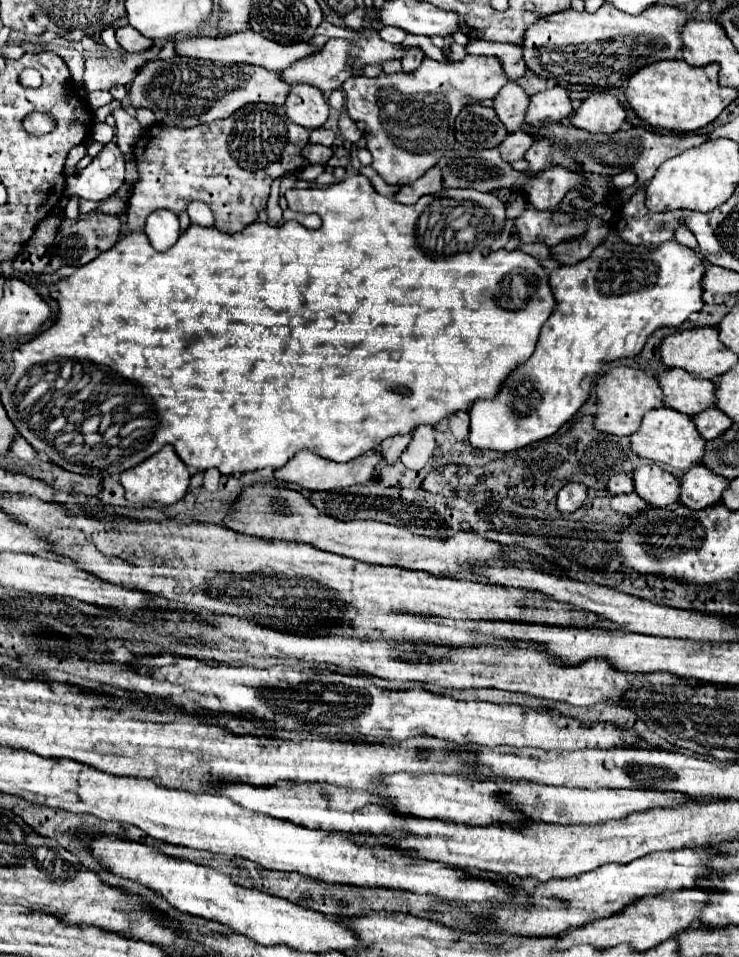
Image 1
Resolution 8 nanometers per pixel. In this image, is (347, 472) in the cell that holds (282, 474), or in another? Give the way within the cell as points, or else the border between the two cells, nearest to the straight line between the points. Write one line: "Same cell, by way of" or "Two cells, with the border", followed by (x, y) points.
Same cell, by way of (314, 467)

